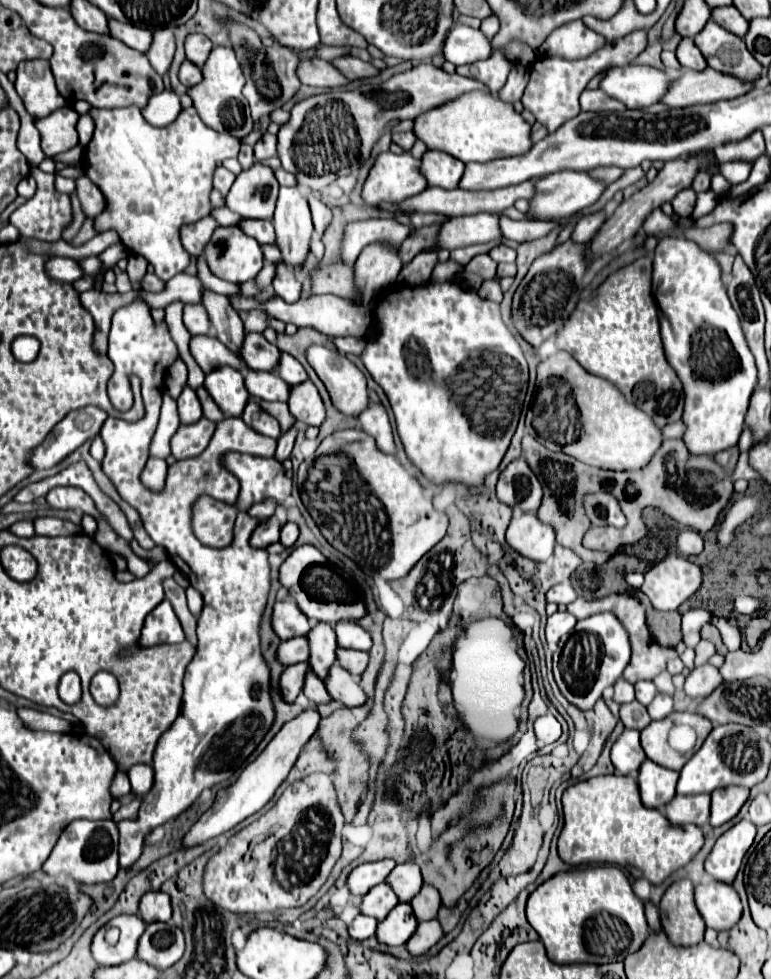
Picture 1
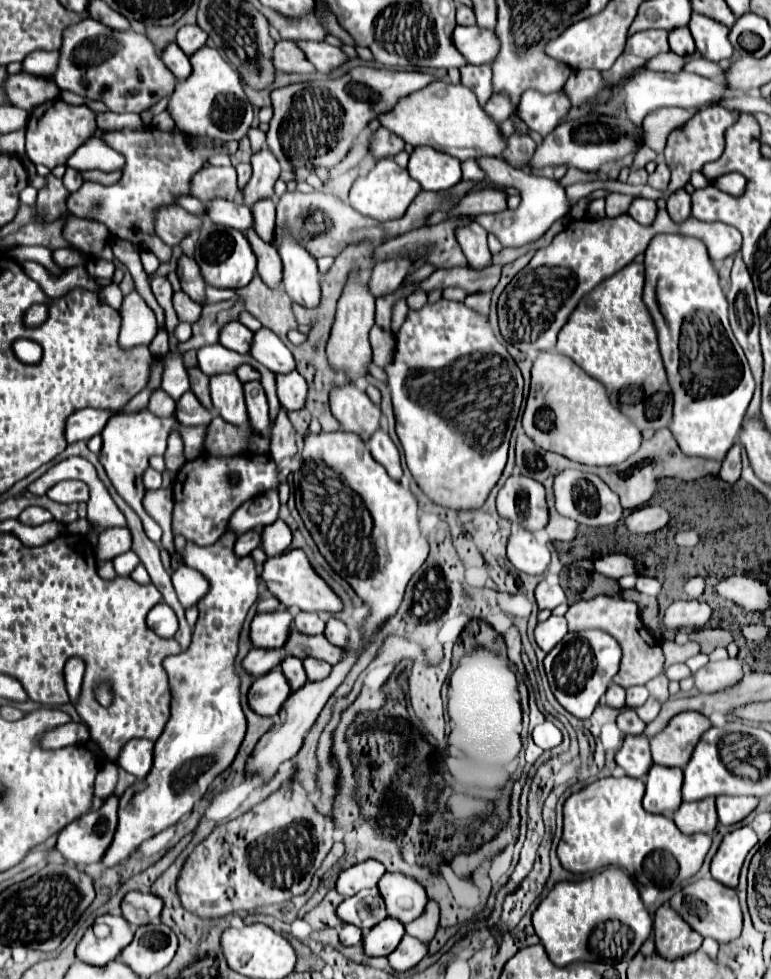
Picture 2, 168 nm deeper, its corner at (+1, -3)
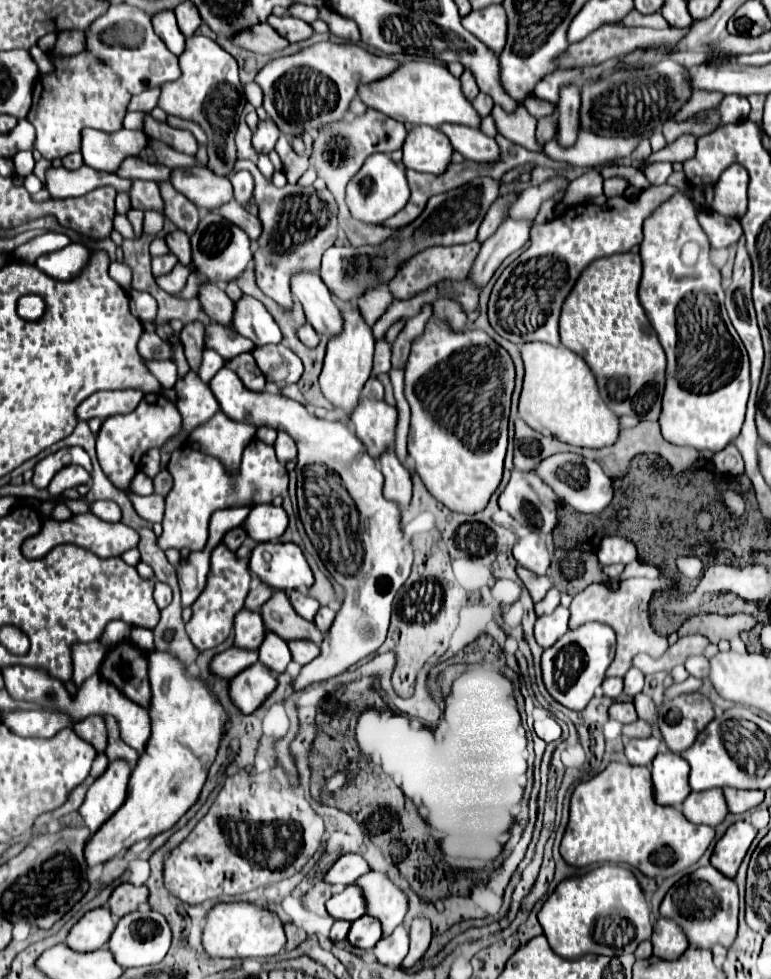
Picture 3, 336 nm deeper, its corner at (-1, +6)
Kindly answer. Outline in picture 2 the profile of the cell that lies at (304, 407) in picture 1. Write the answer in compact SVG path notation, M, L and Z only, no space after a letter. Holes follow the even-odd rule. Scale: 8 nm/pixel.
M298 371L284 373L284 375L278 373L276 391L278 391L278 399L280 399L282 407L288 411L296 411L296 409L304 407L304 401L308 395L308 385Z

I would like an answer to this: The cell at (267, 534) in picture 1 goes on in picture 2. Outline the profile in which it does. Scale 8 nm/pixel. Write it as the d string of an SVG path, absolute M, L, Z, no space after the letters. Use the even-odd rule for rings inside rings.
M256 529L256 531L248 531L248 533L244 533L244 535L240 535L240 537L236 539L234 553L236 553L238 557L246 557L246 555L250 555L252 549L256 549L258 545L260 545L260 531L258 531L258 529Z

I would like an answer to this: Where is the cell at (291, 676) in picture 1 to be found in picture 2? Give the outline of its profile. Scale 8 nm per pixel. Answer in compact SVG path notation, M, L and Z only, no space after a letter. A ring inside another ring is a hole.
M280 669L258 677L248 689L248 707L258 715L274 717L290 695L290 685Z

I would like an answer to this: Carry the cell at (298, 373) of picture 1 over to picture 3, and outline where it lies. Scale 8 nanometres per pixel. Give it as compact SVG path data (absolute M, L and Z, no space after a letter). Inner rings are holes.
M242 296L242 300L236 302L232 326L244 338L252 340L256 346L282 342L282 332L280 332L278 324L266 312L266 308L252 296Z

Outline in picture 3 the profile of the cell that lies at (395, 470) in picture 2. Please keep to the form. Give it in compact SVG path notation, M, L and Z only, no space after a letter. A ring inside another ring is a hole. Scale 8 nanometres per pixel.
M388 448L380 458L380 468L382 474L386 478L384 484L384 496L388 500L398 500L400 508L406 508L410 498L412 498L412 480L408 470L402 466L402 462L398 460L394 448Z

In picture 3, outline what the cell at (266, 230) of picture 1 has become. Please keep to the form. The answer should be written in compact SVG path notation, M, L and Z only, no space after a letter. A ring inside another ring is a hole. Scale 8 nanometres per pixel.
M180 168L172 172L170 184L184 194L196 208L214 212L234 200L234 190L228 178L216 176L208 168Z

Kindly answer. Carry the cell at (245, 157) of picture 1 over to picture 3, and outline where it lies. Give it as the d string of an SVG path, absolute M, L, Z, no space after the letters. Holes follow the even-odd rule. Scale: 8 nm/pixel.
M242 170L242 172L236 172L232 178L230 178L232 186L234 186L234 200L240 202L240 204L248 204L250 198L252 198L252 190L254 190L254 180L252 180L252 174Z

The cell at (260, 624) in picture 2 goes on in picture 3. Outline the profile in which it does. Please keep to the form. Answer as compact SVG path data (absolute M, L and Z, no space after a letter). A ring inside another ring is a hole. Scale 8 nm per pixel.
M248 608L238 612L234 620L234 644L238 648L258 650L266 632L268 630L260 612L248 612Z

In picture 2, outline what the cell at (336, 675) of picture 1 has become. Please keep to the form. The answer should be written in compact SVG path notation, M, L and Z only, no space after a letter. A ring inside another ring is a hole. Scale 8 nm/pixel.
M306 657L302 661L304 661L304 671L308 673L308 681L320 681L330 673L330 665L326 661L314 657Z

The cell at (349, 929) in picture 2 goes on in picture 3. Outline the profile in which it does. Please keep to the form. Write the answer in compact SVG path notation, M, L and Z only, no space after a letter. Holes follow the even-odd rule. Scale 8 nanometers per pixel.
M336 920L332 930L330 930L330 938L334 942L340 942L340 940L346 940L348 932L350 932L350 922L348 920Z

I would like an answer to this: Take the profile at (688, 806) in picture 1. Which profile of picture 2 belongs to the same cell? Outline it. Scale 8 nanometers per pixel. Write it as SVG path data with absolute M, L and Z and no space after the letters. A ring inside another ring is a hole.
M706 797L704 801L694 803L682 803L680 809L674 813L674 823L686 835L712 833L718 823L714 797Z

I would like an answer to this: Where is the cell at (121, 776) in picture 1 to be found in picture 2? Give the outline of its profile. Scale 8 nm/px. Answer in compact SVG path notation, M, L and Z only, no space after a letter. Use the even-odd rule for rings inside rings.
M104 763L98 771L98 775L96 775L96 781L94 781L94 795L100 797L100 799L106 799L108 793L110 795L114 793L116 781L118 781L116 765L114 763Z

